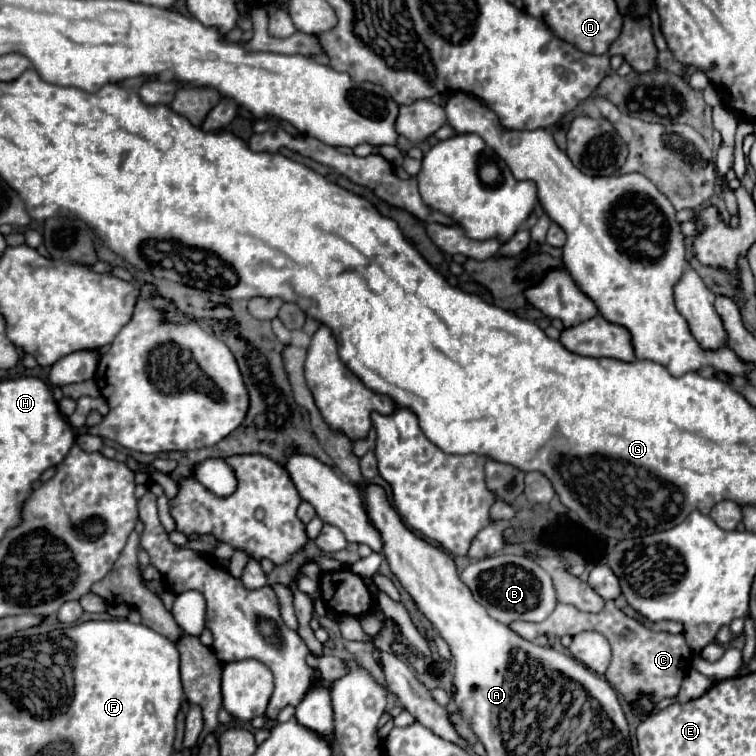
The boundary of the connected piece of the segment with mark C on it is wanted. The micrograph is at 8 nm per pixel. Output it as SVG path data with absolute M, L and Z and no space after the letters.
M607 600L605 608L597 614L587 614L587 612L579 612L577 608L571 608L567 604L557 604L553 614L545 622L539 622L539 624L515 622L515 624L511 624L511 628L525 640L535 640L541 634L557 636L557 638L561 638L565 634L575 636L585 630L595 630L595 632L603 634L609 640L611 652L613 652L611 666L605 672L605 678L623 696L623 700L631 706L633 714L637 714L637 716L643 714L641 706L635 706L641 696L649 696L653 704L657 704L663 698L677 696L681 680L687 674L687 670L691 666L691 656L693 656L683 634L653 632L653 630L645 628L639 620L623 614L615 606L613 600Z

